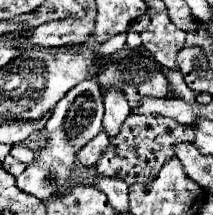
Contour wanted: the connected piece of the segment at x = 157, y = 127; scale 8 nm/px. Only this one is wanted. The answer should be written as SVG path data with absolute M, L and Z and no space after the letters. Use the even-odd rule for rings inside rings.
M129 114L127 120L123 122L119 134L111 138L109 146L105 148L101 160L97 162L97 172L105 176L119 176L127 184L149 184L149 180L155 180L157 172L169 160L175 156L173 146L177 140L183 142L193 142L193 128L177 124L175 120L169 120L165 116L149 114L149 116L139 116L139 114Z

